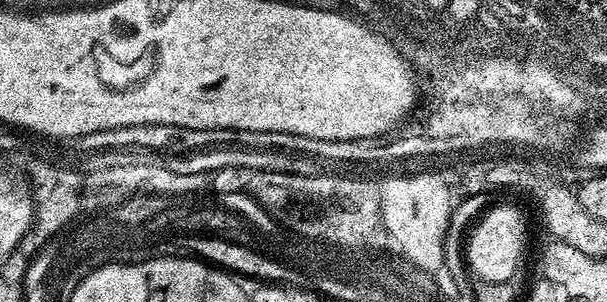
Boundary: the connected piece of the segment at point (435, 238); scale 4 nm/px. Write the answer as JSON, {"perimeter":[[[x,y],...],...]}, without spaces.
{"perimeter":[[[421,171],[415,177],[392,177],[389,181],[383,182],[380,190],[382,219],[389,238],[400,247],[402,252],[410,255],[413,263],[420,262],[420,265],[429,268],[444,260],[444,240],[448,230],[448,220],[454,208],[453,198],[446,195],[446,184],[447,181],[435,172],[432,174]]]}

